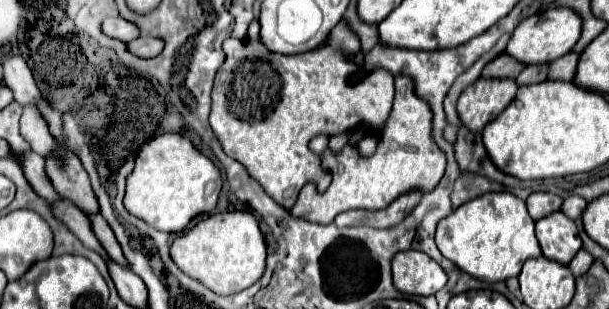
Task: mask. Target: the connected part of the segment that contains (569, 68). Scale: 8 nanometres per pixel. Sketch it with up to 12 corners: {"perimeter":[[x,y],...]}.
{"perimeter":[[579,54],[557,58],[551,64],[551,80],[575,80]]}

